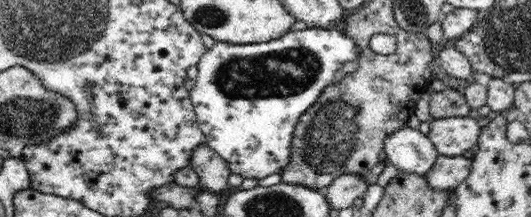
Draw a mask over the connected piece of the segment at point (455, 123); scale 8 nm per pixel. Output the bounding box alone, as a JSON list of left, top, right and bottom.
[428,115,482,156]

